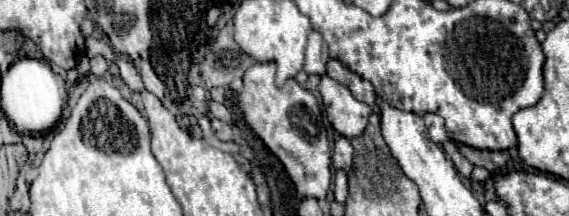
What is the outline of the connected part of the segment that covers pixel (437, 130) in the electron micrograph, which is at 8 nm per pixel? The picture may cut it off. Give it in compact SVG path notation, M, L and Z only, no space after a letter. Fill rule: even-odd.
M425 114L423 120L425 120L425 126L427 126L427 132L429 132L431 140L437 142L437 144L443 144L447 140L443 118L437 116L437 114Z

